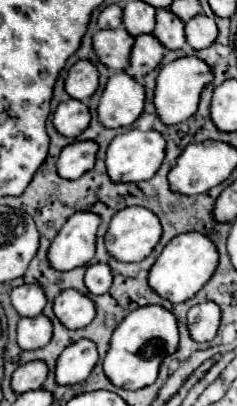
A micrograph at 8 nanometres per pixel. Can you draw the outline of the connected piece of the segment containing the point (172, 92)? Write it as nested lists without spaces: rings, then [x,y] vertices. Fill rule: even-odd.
[[[182,56],[166,66],[162,66],[158,78],[156,78],[156,94],[154,94],[154,104],[160,120],[164,124],[180,124],[188,120],[190,116],[196,114],[200,94],[202,90],[214,80],[212,68],[200,60],[198,56]]]

